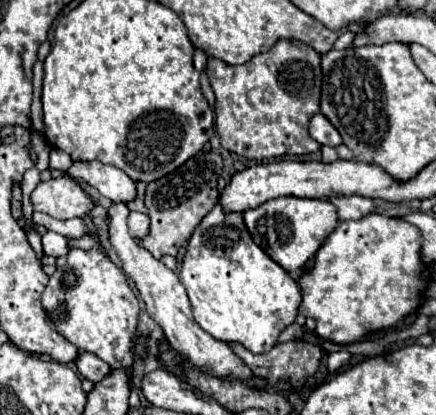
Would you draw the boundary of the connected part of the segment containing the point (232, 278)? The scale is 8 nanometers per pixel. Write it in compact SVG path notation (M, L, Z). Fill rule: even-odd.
M215 206L195 228L183 254L179 278L191 300L195 322L213 338L227 344L243 344L255 354L269 352L275 346L277 336L295 322L301 306L301 290L297 282L251 240L243 222L243 214L223 214L219 206Z

